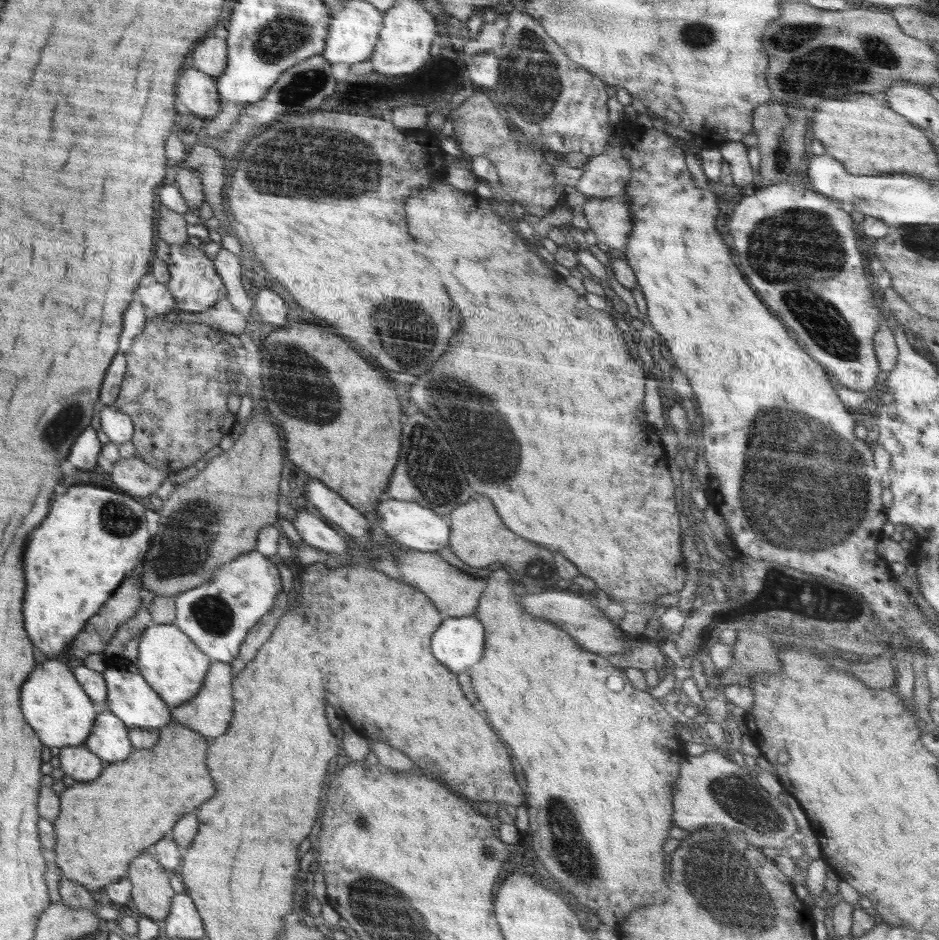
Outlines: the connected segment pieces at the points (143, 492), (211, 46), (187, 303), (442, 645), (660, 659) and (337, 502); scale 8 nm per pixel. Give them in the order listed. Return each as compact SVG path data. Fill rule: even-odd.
M137 456L115 462L110 476L117 489L138 497L152 495L168 478L164 471L150 467Z
M206 38L196 46L192 64L210 76L220 76L226 68L227 49L227 43L222 38Z
M190 243L170 245L166 267L170 273L166 285L174 297L177 312L204 312L227 294L227 288L214 268L213 259Z
M473 615L454 617L440 623L432 635L434 656L452 672L466 672L480 662L485 634Z
M630 640L631 648L622 654L608 655L609 661L620 670L625 668L640 669L646 671L654 668L659 672L668 664L668 655L664 655L662 650L649 643Z
M312 480L304 489L306 499L312 502L330 523L338 525L346 534L354 537L366 536L371 531L365 514L318 480Z

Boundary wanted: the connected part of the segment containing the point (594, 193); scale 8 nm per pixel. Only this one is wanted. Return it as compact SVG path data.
M615 142L602 154L589 158L576 190L591 199L620 196L630 178L629 162L623 157L621 146Z

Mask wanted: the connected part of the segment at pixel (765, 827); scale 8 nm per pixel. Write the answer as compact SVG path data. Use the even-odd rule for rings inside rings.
M706 751L700 756L686 756L680 763L678 778L673 788L673 826L682 830L695 831L704 827L721 824L727 831L740 831L755 847L770 847L785 852L791 836L798 832L798 822L782 798L774 797L761 787L757 775L716 751Z

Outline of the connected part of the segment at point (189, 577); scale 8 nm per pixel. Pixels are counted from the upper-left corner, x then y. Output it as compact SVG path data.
M257 410L256 417L244 423L244 433L234 441L230 449L208 461L208 466L195 478L176 485L175 492L164 501L163 509L159 511L159 532L152 539L152 548L146 554L140 570L143 585L152 589L156 597L175 598L182 592L204 584L220 565L255 550L259 531L274 525L278 520L282 511L277 501L283 468L282 439L270 420L273 419L268 412Z

